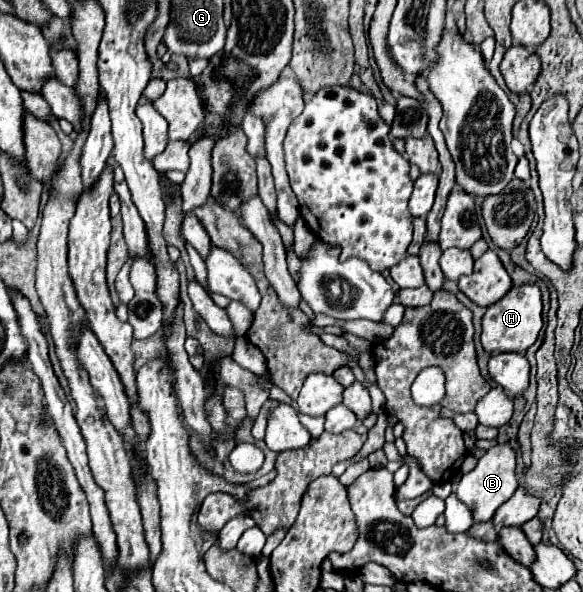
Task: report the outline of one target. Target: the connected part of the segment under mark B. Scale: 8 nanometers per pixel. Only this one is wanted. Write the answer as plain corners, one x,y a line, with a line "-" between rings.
496,444
486,450
486,454
478,460
476,468
462,476
456,486
456,498
462,500
474,512
476,522
492,520
498,506
502,506
518,488
516,480
516,452
510,444

